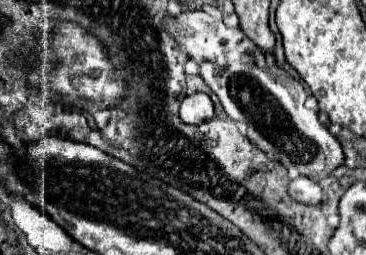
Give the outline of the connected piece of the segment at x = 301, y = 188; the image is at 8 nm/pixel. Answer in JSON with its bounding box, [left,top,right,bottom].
[288,176,322,204]

